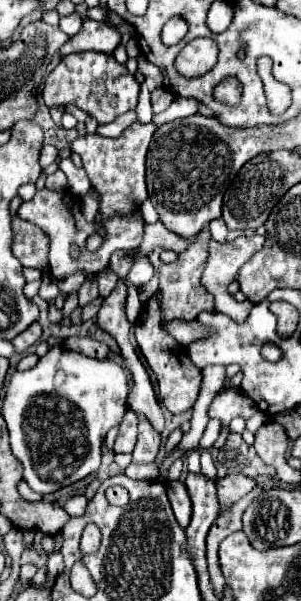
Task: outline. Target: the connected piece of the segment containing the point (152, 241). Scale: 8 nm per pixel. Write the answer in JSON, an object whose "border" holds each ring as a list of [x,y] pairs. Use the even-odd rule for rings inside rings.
{"border":[[[162,222],[156,224],[146,224],[146,238],[142,240],[142,246],[134,252],[134,256],[148,256],[156,246],[174,250],[174,252],[184,252],[186,246],[190,246],[192,240],[184,240],[178,234],[170,232]]]}

